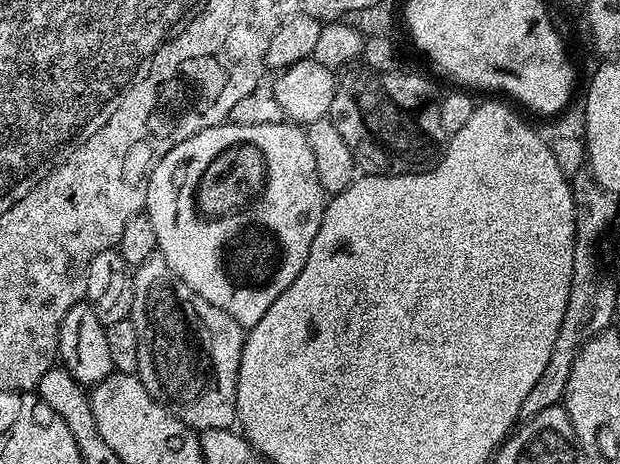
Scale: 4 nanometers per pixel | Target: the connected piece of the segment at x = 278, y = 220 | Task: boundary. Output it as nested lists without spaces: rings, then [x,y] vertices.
[[[232,123],[207,127],[207,131],[199,131],[191,135],[183,143],[171,147],[163,159],[151,171],[149,176],[149,186],[147,187],[147,199],[145,200],[144,212],[151,219],[151,227],[155,227],[155,239],[157,240],[157,253],[211,307],[219,307],[219,311],[227,311],[231,319],[235,319],[243,327],[252,327],[267,315],[267,307],[295,283],[295,275],[303,271],[303,263],[307,263],[311,243],[321,226],[321,220],[325,217],[325,206],[327,195],[321,190],[319,175],[315,172],[315,159],[311,155],[311,146],[305,138],[304,128],[293,123],[282,123],[280,125],[260,125],[259,127],[239,127]]]

